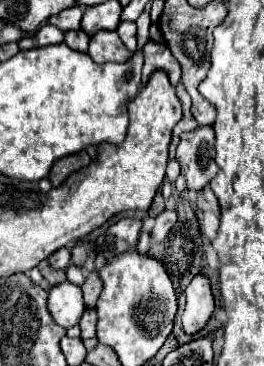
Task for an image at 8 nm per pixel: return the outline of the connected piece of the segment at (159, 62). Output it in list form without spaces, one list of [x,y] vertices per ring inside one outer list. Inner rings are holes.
[[[147,41],[145,47],[143,47],[143,53],[145,53],[145,63],[143,63],[143,79],[141,79],[141,85],[145,85],[151,77],[153,71],[165,71],[169,75],[169,81],[171,85],[177,85],[179,79],[181,79],[181,67],[177,63],[177,59],[171,55],[169,47],[165,43],[153,43],[153,41]]]

